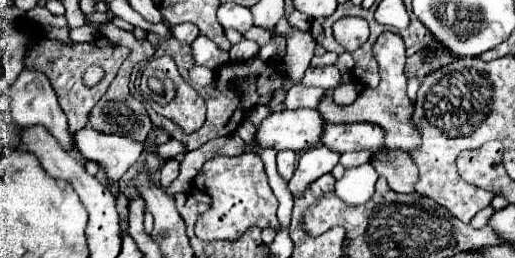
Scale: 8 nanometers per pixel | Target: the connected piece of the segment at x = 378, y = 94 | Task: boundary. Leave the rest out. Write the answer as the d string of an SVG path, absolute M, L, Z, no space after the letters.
M384 32L376 40L372 52L374 52L374 58L376 58L378 68L380 68L380 78L382 78L380 86L374 88L374 90L362 90L358 94L358 98L348 106L340 106L340 104L336 104L332 100L332 96L324 96L318 110L322 112L324 120L328 120L332 124L348 124L348 122L372 122L372 124L378 124L386 132L386 148L412 152L412 148L420 148L420 132L416 132L416 126L412 124L414 104L406 96L404 40L400 40L400 36L394 34L394 32Z

